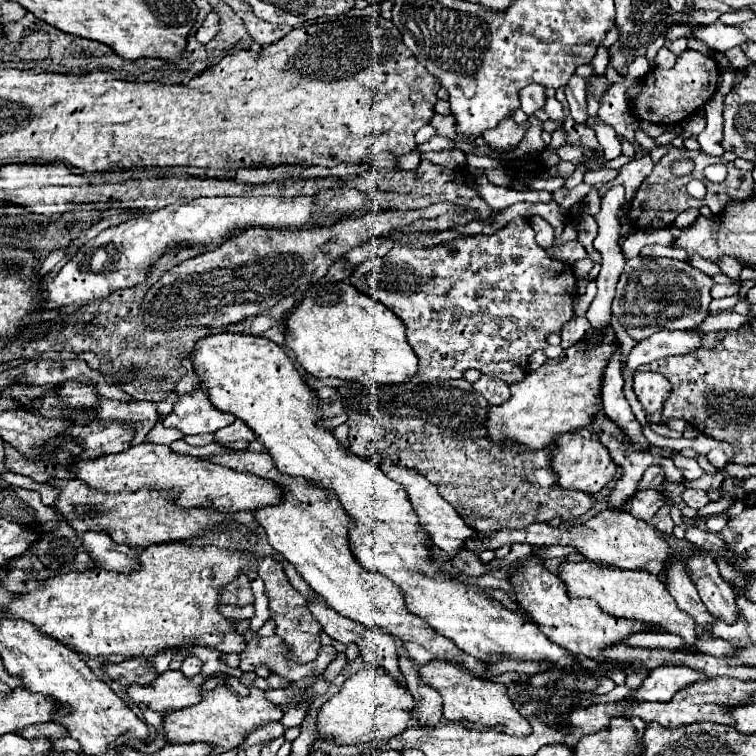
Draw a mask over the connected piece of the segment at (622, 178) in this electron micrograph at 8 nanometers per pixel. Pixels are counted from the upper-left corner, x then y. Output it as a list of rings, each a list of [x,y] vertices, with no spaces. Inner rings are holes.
[[[645,155],[645,157],[635,157],[635,159],[631,159],[627,165],[621,167],[619,175],[617,175],[613,181],[609,181],[609,183],[605,183],[605,185],[599,187],[599,197],[603,197],[603,191],[605,191],[607,187],[623,185],[623,187],[625,187],[625,199],[631,201],[633,195],[635,195],[635,191],[637,191],[639,185],[643,183],[643,179],[645,179],[651,171],[653,171],[653,163],[651,163],[651,157],[649,157],[649,155]]]

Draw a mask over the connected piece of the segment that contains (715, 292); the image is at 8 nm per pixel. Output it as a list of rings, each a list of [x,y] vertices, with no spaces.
[[[716,283],[711,289],[711,295],[714,299],[720,299],[738,294],[739,294],[739,289],[732,284]]]

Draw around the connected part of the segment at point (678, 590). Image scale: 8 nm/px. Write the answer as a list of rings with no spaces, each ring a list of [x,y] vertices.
[[[673,561],[669,571],[667,571],[667,589],[673,595],[673,599],[677,601],[677,605],[683,611],[687,611],[687,615],[691,615],[703,631],[711,633],[715,619],[709,615],[707,607],[699,599],[699,593],[695,591],[695,585],[691,583],[689,575],[685,575],[683,565],[679,561]]]

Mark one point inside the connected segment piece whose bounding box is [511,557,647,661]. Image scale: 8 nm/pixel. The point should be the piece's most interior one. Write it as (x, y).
(578, 625)

